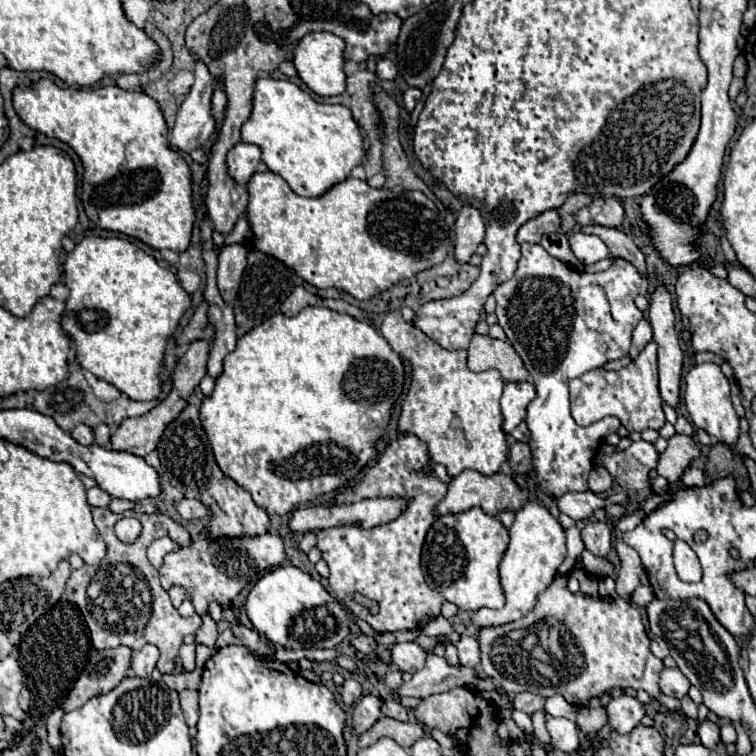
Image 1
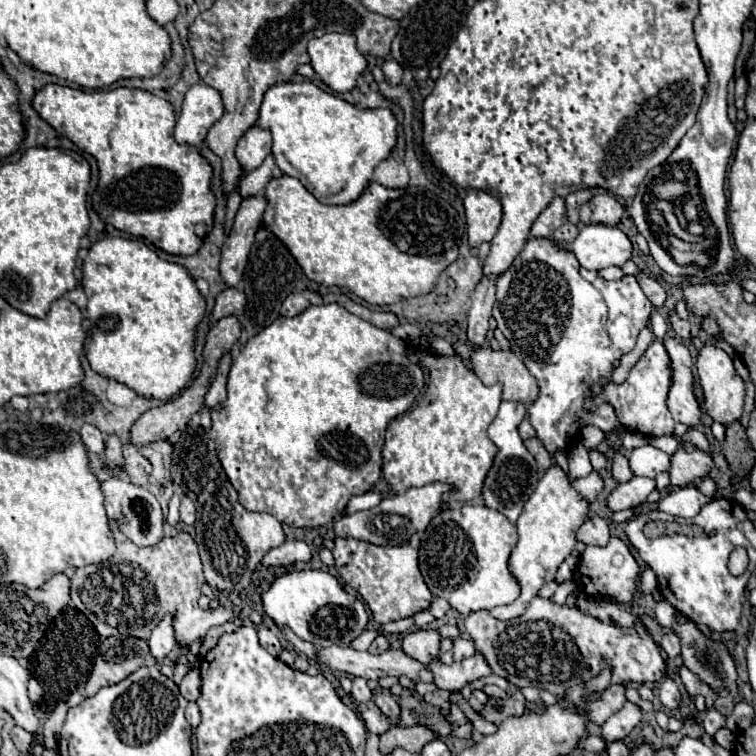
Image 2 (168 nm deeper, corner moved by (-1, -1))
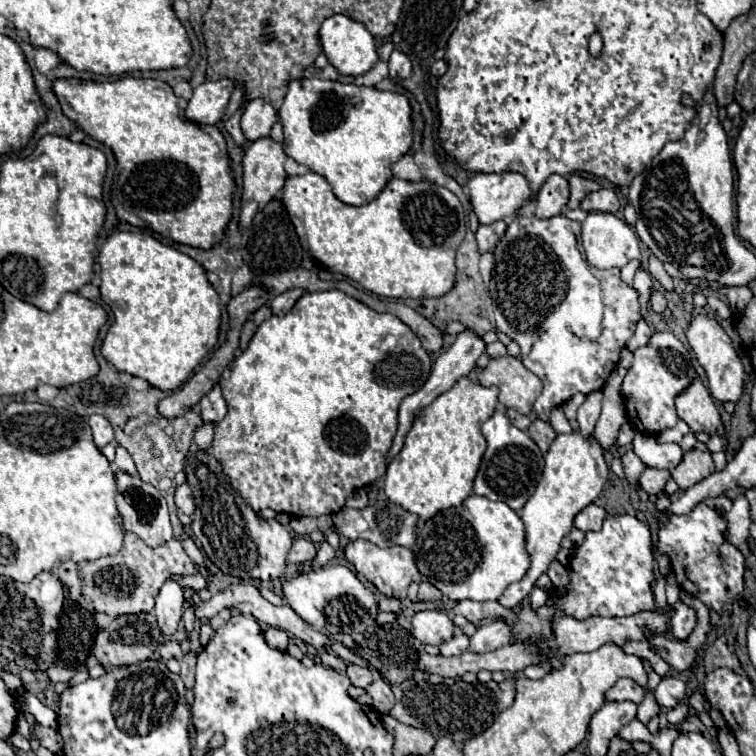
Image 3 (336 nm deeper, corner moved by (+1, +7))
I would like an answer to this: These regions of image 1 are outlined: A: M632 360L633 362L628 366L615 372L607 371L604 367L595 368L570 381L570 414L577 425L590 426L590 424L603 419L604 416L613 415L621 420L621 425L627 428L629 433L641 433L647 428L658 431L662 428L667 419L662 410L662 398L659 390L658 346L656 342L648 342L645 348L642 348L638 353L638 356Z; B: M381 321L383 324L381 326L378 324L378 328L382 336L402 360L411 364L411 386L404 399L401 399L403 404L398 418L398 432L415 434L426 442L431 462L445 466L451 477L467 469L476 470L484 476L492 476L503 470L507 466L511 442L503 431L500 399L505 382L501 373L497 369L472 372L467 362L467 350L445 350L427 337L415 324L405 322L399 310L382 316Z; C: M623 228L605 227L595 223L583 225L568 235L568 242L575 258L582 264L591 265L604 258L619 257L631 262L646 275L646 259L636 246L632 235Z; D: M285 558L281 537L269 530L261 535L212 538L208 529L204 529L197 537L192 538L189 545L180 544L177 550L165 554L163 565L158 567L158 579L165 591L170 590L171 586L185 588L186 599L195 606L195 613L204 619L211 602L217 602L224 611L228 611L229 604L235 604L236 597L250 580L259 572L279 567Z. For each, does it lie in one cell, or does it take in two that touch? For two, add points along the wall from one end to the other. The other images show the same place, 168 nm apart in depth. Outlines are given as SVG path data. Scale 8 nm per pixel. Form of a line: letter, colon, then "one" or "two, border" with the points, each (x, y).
A: one
B: one
C: two, border (578, 230), (583, 233), (596, 235), (607, 248), (610, 256)
D: one

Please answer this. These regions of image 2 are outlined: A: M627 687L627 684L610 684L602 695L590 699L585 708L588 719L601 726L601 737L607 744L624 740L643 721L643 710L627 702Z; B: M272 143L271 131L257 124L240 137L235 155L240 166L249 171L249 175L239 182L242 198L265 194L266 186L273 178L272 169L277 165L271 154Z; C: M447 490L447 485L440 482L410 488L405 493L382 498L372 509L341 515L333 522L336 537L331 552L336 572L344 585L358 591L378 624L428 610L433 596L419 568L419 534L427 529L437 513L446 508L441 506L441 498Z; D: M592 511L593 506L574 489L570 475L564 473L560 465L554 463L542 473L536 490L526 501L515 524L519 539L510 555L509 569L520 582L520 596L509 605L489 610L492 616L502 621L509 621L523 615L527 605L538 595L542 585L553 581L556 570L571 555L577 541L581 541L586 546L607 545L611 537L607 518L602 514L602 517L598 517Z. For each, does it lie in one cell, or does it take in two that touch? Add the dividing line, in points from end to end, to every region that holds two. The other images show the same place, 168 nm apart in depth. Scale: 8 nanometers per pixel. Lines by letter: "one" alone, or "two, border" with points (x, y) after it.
A: two, border (627, 702), (613, 713), (601, 726)
B: two, border (271, 154), (260, 164), (249, 172)
C: two, border (418, 534), (415, 533), (404, 544), (387, 546), (373, 544), (353, 537), (336, 537)
D: two, border (592, 512), (577, 528), (577, 540)

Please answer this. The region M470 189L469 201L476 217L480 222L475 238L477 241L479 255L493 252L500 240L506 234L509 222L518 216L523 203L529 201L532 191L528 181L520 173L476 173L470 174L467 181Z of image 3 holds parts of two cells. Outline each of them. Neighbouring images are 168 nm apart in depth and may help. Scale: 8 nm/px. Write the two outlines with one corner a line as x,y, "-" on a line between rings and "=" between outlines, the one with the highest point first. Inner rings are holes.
476,173
470,174
467,181
467,188
470,189
469,201
479,225
491,225
496,221
513,221
518,216
523,203
529,201
532,191
528,186
528,181
520,173
=
507,220
496,221
491,223
491,225
479,225
480,227
475,233
479,255
493,252
496,249
502,237
506,234
508,225
509,222

